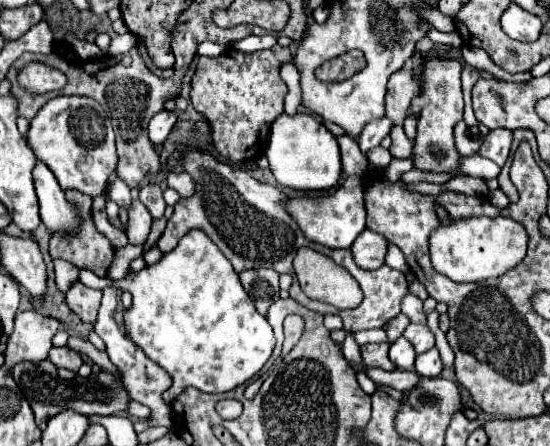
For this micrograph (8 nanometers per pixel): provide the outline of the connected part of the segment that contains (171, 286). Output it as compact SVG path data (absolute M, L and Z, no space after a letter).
M191 229L177 247L165 253L157 263L147 265L137 273L127 273L121 280L100 278L87 269L80 269L79 280L86 286L95 289L104 289L114 286L127 289L133 295L131 307L125 311L125 329L129 339L143 349L143 353L163 367L171 379L173 387L165 391L165 401L171 403L185 387L197 387L205 393L225 393L235 389L237 385L255 377L275 347L275 335L269 321L257 313L253 301L241 287L239 275L219 251L219 247L203 233L201 229Z

